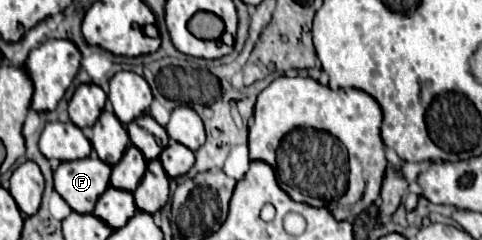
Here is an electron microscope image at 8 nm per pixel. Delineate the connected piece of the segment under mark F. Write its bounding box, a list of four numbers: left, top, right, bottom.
[54,155,110,213]

